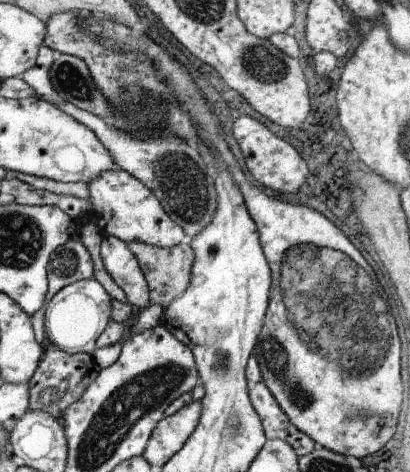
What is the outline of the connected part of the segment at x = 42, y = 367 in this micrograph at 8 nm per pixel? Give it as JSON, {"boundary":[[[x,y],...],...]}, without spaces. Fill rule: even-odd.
{"boundary":[[[47,342],[42,352],[40,364],[38,364],[38,368],[36,368],[32,378],[28,382],[28,386],[30,386],[30,390],[28,390],[28,411],[43,410],[62,421],[66,407],[74,404],[84,394],[84,390],[96,378],[100,369],[93,355],[86,353],[68,354],[56,348],[52,342]],[[46,388],[54,388],[56,394],[58,394],[58,398],[54,402],[50,402],[48,406],[44,406],[38,400],[40,392],[46,390]]]}

